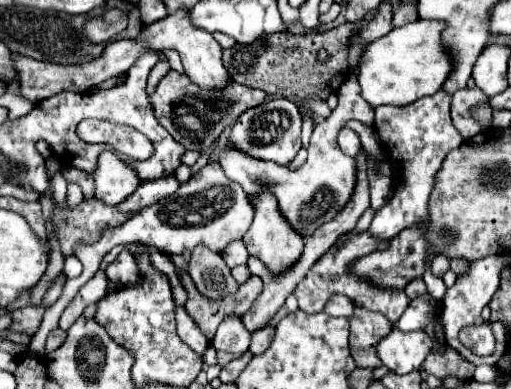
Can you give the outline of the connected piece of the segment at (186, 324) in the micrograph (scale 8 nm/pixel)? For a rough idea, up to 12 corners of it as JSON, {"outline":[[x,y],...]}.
{"outline":[[176,307],[178,337],[202,355],[208,339],[188,317]]}

